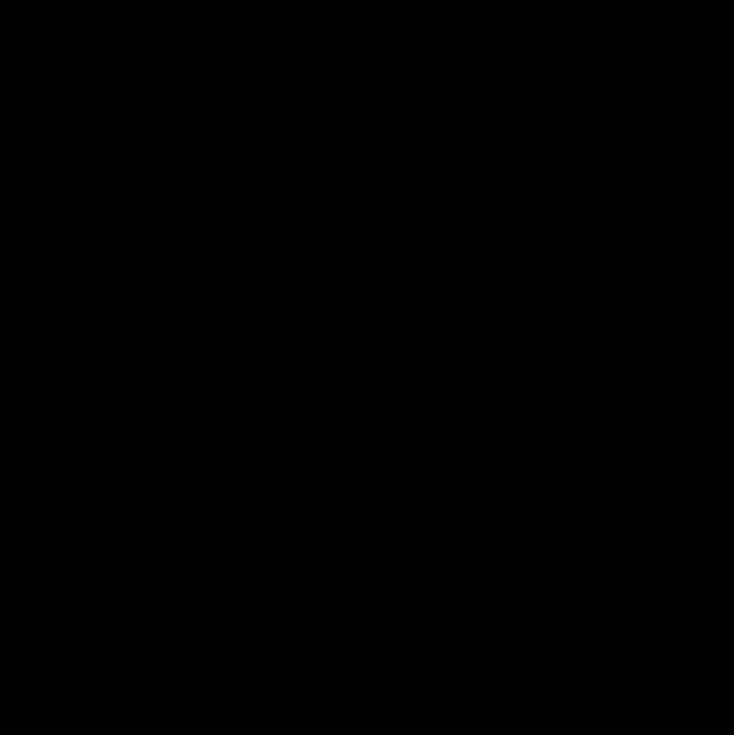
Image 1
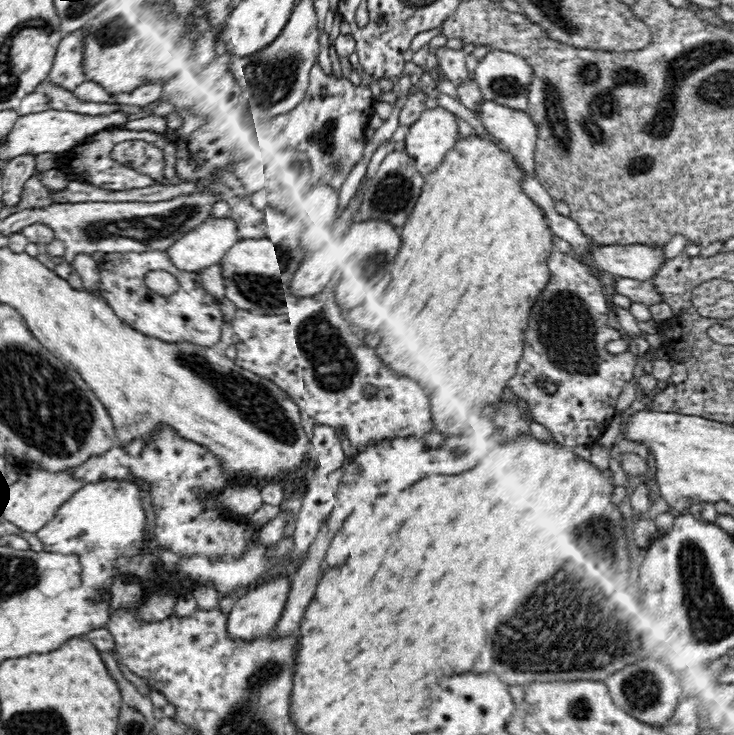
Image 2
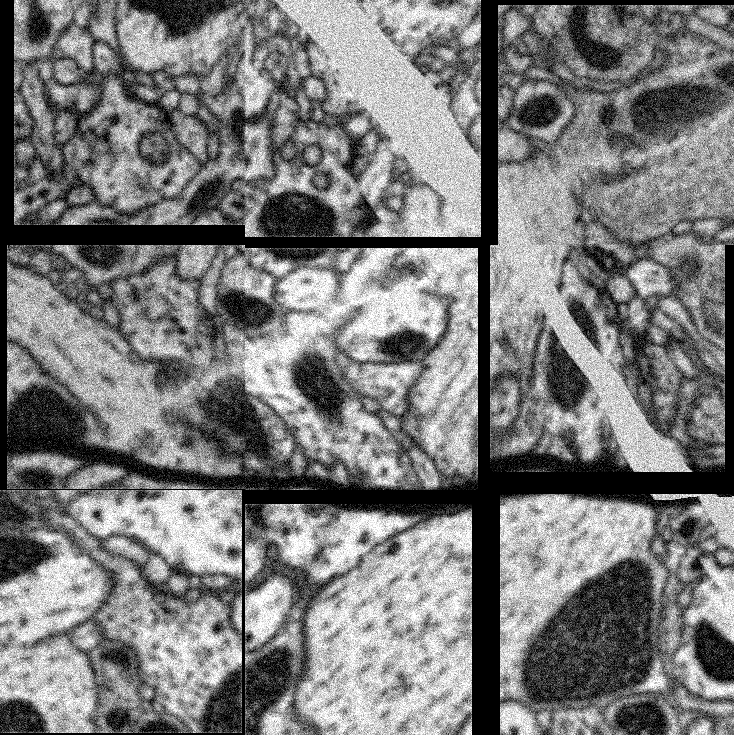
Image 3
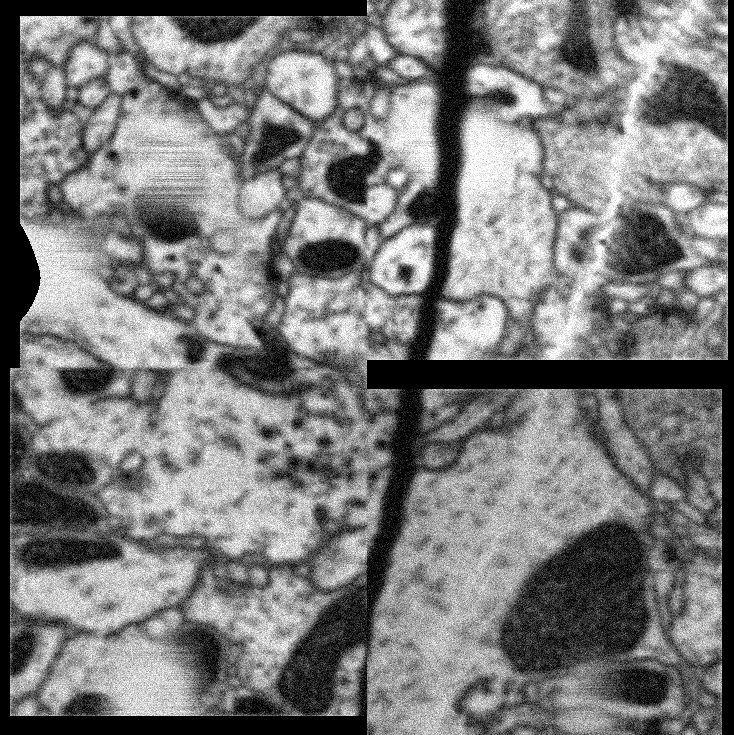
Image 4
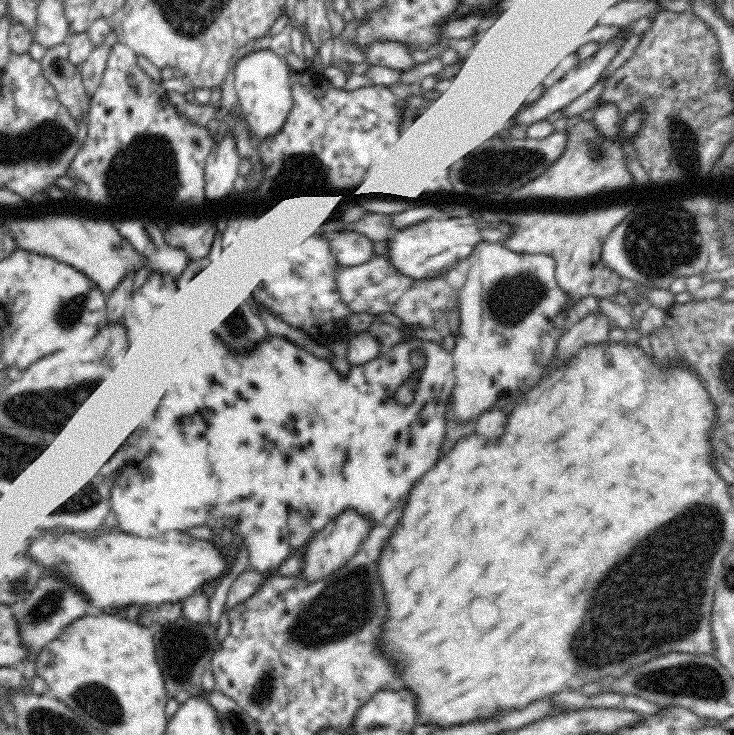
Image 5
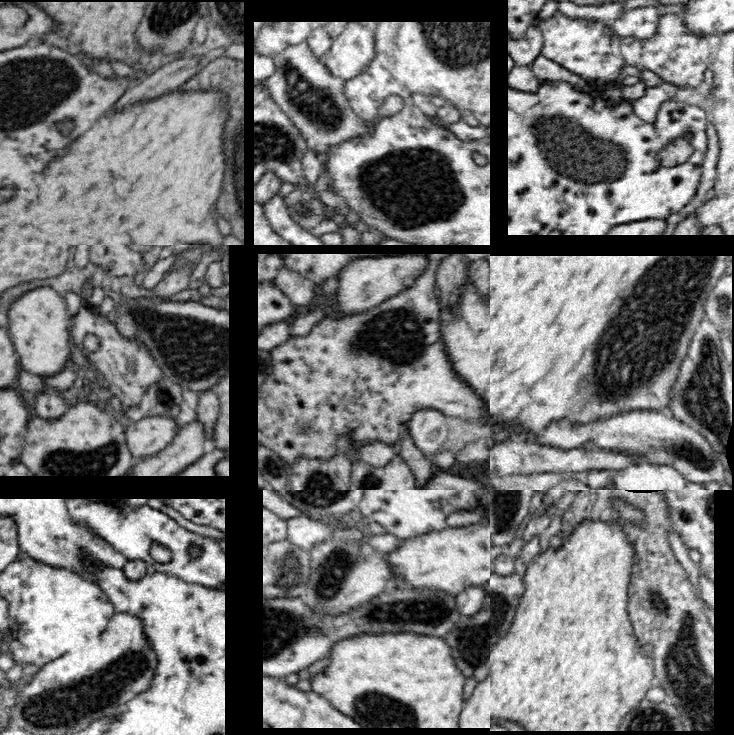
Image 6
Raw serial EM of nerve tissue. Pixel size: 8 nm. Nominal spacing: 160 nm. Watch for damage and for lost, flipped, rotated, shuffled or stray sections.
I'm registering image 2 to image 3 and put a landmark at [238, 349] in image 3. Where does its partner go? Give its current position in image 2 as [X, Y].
[261, 324]

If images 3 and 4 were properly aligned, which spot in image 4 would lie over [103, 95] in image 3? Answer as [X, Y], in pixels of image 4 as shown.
[124, 121]

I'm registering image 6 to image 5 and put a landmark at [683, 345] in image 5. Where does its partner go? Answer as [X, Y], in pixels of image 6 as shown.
[194, 113]

